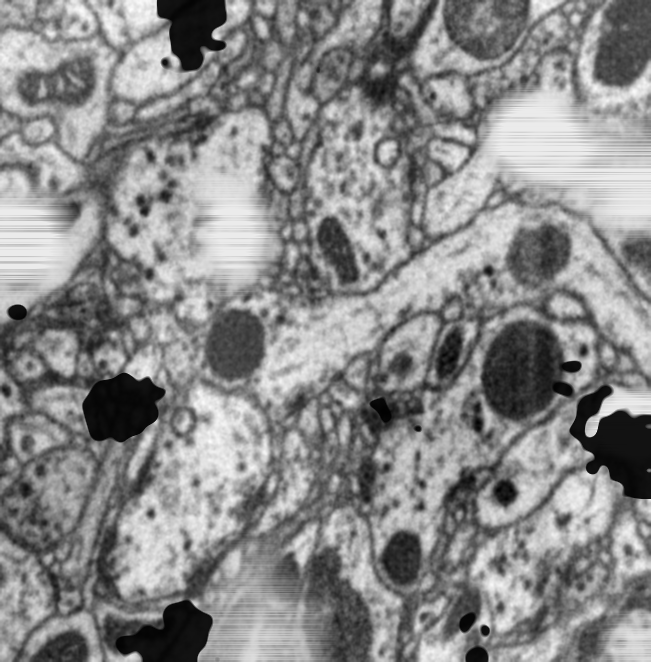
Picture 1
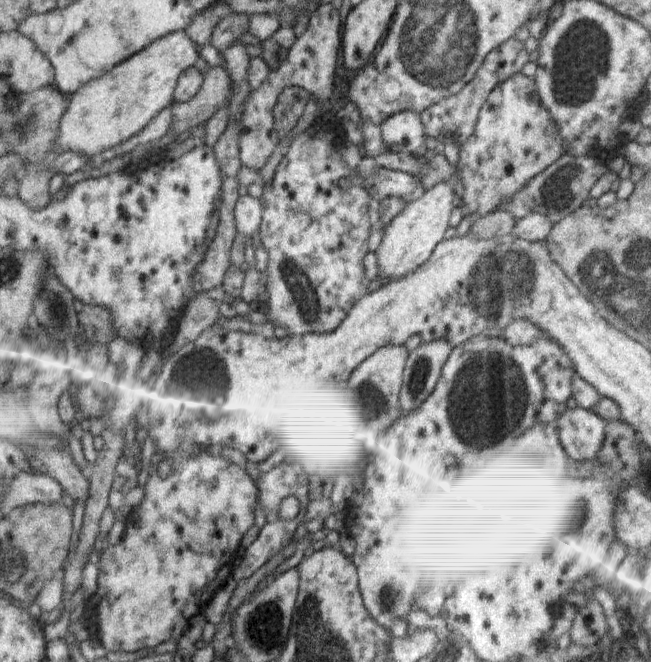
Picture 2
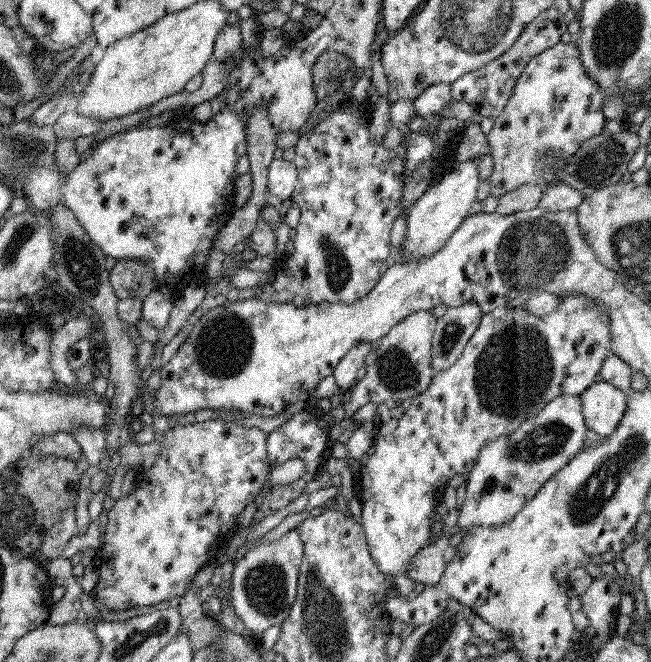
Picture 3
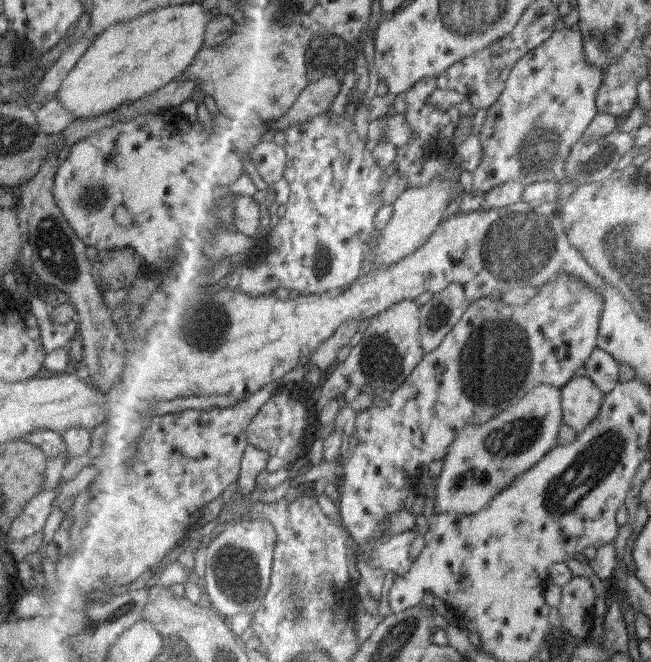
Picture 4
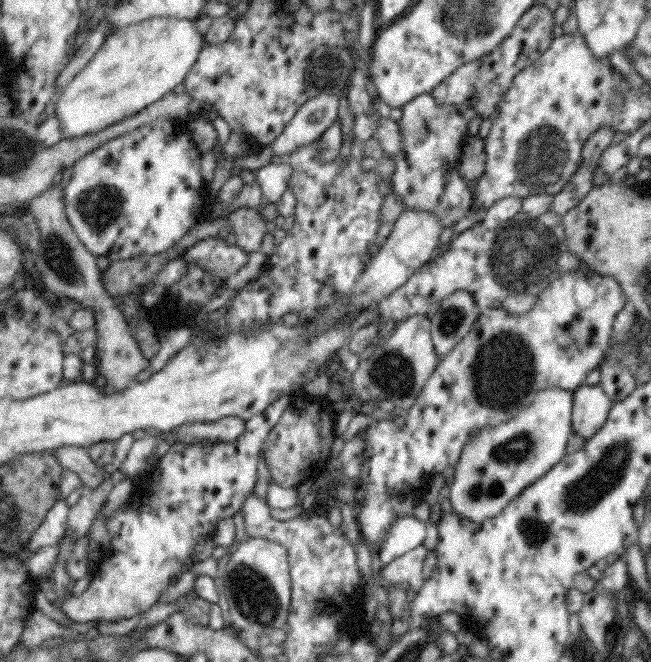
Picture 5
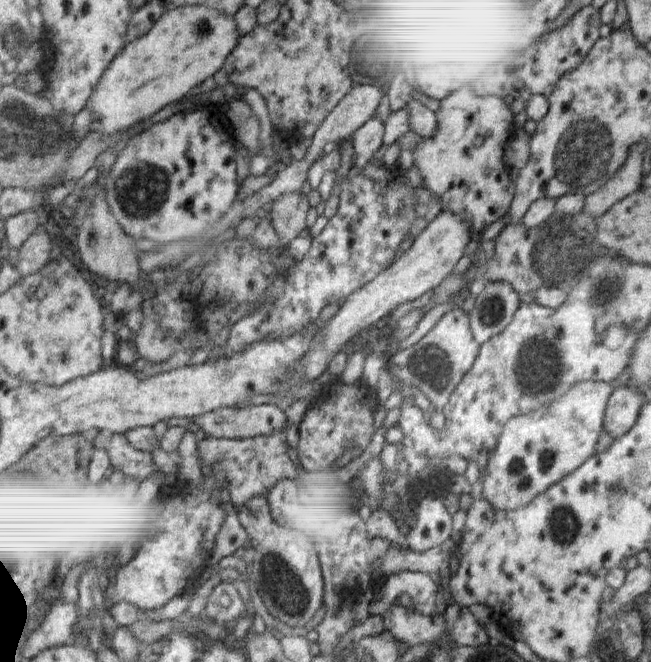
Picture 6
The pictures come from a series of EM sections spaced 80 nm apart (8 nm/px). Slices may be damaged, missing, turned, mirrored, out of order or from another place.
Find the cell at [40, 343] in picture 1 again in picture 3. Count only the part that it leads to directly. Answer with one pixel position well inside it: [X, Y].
[73, 330]

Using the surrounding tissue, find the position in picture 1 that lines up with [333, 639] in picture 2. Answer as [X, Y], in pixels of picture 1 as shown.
[342, 599]

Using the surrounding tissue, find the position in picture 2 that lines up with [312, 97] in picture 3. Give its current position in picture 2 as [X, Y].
[272, 134]

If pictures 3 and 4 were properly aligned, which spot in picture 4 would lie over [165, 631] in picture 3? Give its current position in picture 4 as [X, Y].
[141, 609]

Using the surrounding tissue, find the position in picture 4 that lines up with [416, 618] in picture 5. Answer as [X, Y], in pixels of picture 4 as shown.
[393, 605]

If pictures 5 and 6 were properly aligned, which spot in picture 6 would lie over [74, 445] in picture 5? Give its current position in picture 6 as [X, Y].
[112, 427]

